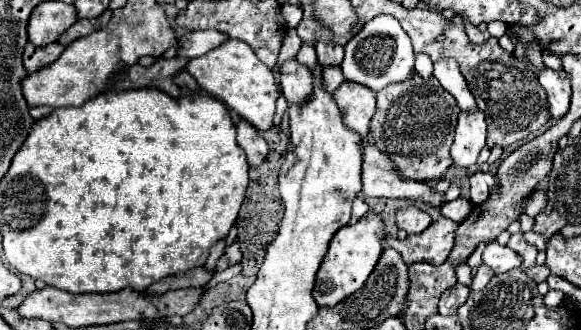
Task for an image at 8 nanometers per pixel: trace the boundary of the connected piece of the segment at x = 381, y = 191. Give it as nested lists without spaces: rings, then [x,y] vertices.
[[[363,141],[363,195],[365,197],[385,197],[385,199],[409,199],[425,201],[431,207],[441,207],[443,195],[433,195],[431,189],[419,181],[399,177],[391,165],[391,159],[375,149],[375,145]]]

